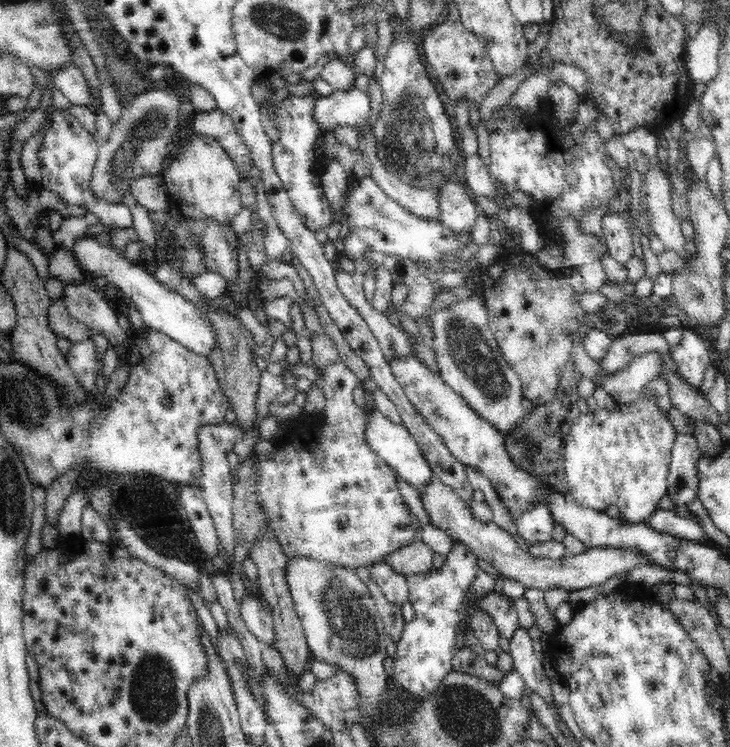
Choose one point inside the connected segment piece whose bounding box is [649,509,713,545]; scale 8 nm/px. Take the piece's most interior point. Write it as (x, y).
(667, 521)

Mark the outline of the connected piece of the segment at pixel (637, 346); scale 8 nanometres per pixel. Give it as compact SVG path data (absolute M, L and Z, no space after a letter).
M656 329L631 332L626 336L618 337L611 343L607 356L598 364L607 370L607 375L608 372L614 374L628 366L636 358L650 352L666 354L672 352L672 347Z

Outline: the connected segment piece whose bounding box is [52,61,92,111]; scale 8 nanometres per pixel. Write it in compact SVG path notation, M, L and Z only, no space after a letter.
M68 62L68 66L60 68L53 74L53 87L60 90L70 104L86 106L92 111L90 103L90 85L84 77L80 67L73 62Z

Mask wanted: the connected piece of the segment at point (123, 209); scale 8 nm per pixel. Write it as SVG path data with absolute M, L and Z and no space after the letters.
M68 108L65 110L56 110L56 112L52 112L52 116L50 116L50 120L52 120L52 124L50 126L54 126L54 130L50 132L50 134L46 134L44 136L44 142L42 142L42 160L39 160L38 162L42 162L42 188L48 188L48 190L54 190L58 196L62 196L62 200L64 202L68 202L68 204L74 204L74 206L83 206L87 209L88 213L92 213L98 217L100 220L100 223L105 224L106 226L110 227L111 224L112 226L119 227L120 229L125 229L125 228L131 228L133 227L133 216L128 209L128 206L122 204L120 206L117 206L116 204L111 204L106 201L100 201L96 199L94 196L94 193L92 191L92 184L91 184L91 176L93 174L93 166L94 163L97 162L97 148L99 147L99 141L96 140L94 135L92 135L79 121L76 119L72 114L70 114L70 111L68 111Z

